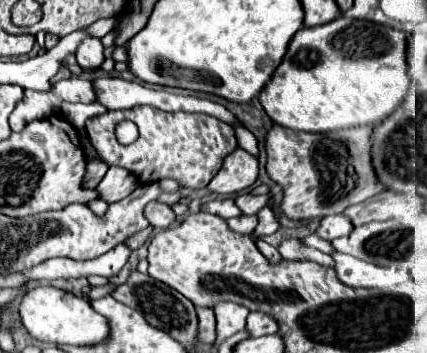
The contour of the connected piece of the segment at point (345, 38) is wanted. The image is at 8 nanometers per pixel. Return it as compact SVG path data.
M340 16L330 24L298 30L288 46L286 56L282 58L282 64L276 68L274 76L266 88L262 88L258 98L274 124L302 132L330 132L380 124L400 106L408 90L410 80L406 74L406 32L376 22Z

